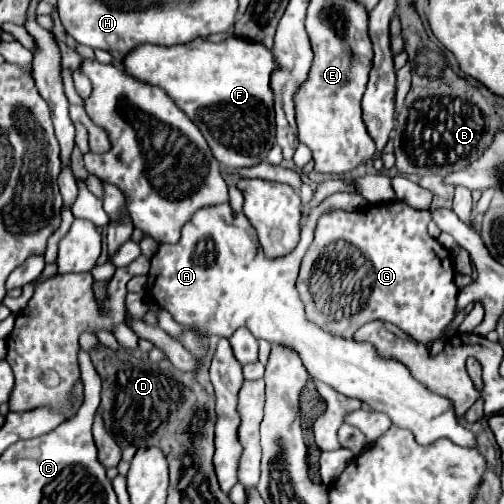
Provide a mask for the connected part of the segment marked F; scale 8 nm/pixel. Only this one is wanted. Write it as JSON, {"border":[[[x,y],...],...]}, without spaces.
{"border":[[[230,32],[170,48],[146,44],[124,60],[124,68],[134,78],[166,90],[176,106],[200,128],[224,168],[256,166],[266,160],[276,134],[270,78],[278,64],[264,44],[242,40]]]}

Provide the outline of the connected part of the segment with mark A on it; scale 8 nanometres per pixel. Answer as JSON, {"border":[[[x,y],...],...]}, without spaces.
{"border":[[[334,194],[326,198],[304,222],[304,234],[296,250],[274,260],[264,256],[256,230],[248,218],[234,212],[228,202],[200,208],[182,228],[180,242],[174,246],[160,246],[152,256],[148,290],[151,290],[156,304],[160,302],[176,322],[196,326],[210,336],[228,338],[238,328],[246,326],[256,338],[294,348],[310,376],[330,384],[344,396],[366,402],[372,410],[388,414],[394,426],[414,432],[420,444],[448,438],[458,446],[476,448],[474,434],[458,424],[452,404],[416,382],[404,364],[376,356],[370,344],[334,338],[330,332],[324,332],[306,320],[304,304],[296,292],[296,278],[300,260],[312,242],[316,220],[326,208],[358,210],[362,206],[366,206],[362,196]]]}

